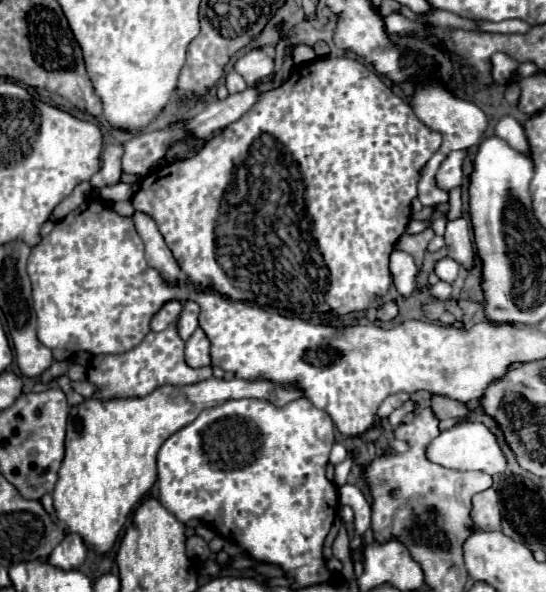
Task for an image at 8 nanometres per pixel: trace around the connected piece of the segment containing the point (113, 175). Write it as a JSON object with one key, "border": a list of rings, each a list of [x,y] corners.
{"border":[[[107,145],[105,147],[103,167],[91,179],[93,187],[115,185],[119,181],[119,177],[121,177],[121,155],[123,155],[123,145]]]}

